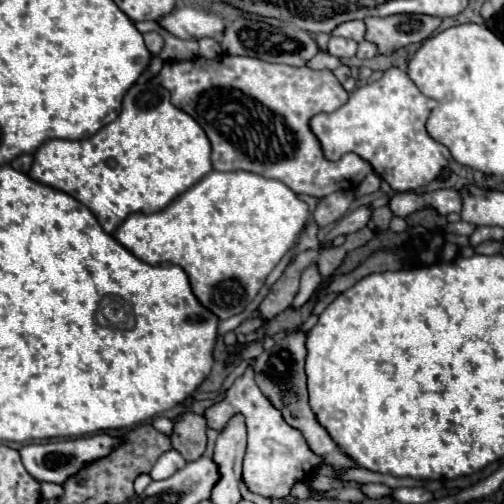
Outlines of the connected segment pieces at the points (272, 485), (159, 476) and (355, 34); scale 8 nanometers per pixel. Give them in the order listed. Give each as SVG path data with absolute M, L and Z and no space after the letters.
M248 367L246 373L234 381L234 385L226 391L224 401L212 405L206 411L206 419L210 427L220 431L220 427L224 427L224 423L228 423L228 419L234 413L242 413L246 417L246 427L248 427L248 449L246 449L244 473L242 473L248 489L262 497L286 499L290 487L296 485L298 481L304 481L310 475L312 467L320 463L320 457L308 451L308 445L304 443L300 431L288 427L280 411L276 411L268 403L268 399L256 387L256 381L252 379L252 367Z
M166 451L160 459L158 459L158 463L154 465L154 469L150 471L150 477L154 479L154 481L162 481L162 479L168 479L168 477L172 477L178 469L182 469L186 465L186 461L184 461L184 457L178 453L178 451Z
M352 21L352 23L342 23L340 27L336 27L336 31L332 31L332 35L340 35L340 37L348 37L354 41L364 41L366 35L366 23L364 21Z

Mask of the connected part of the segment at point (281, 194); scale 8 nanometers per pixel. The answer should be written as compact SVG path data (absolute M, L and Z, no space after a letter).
M212 171L200 179L194 187L174 199L166 209L150 215L130 215L114 233L116 241L132 251L138 259L160 265L174 263L180 265L188 277L194 295L204 307L214 311L220 319L242 313L262 289L268 273L282 261L282 257L298 245L302 231L310 221L308 205L298 199L298 195L280 181L264 179L262 175L248 171Z

